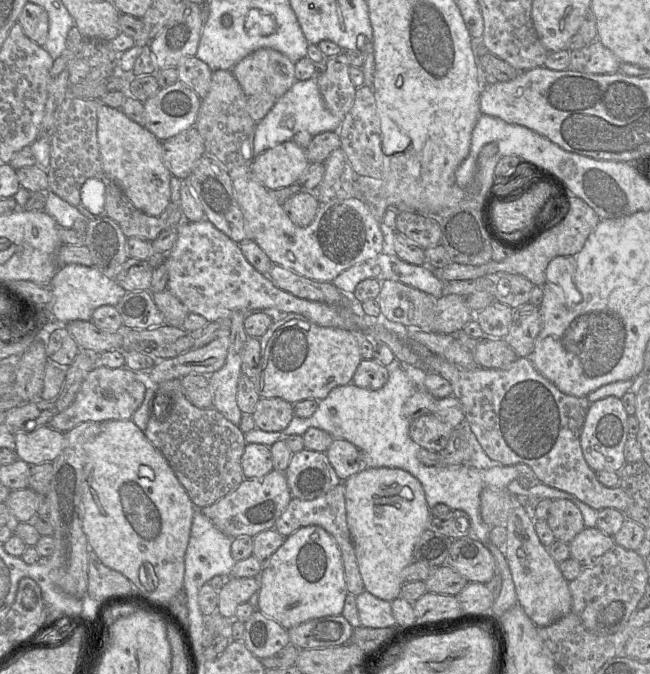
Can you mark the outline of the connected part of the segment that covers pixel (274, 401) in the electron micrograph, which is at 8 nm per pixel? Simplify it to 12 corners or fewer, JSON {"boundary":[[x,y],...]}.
{"boundary":[[260,397],[252,416],[256,428],[282,432],[294,405]]}

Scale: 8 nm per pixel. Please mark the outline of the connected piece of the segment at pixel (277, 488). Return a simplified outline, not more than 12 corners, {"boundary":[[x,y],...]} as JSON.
{"boundary":[[285,472],[244,479],[201,511],[231,538],[274,528]]}

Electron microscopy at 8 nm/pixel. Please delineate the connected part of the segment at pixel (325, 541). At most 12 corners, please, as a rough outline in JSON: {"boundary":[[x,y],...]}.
{"boundary":[[301,527],[261,573],[257,610],[286,630],[342,615],[341,551]]}

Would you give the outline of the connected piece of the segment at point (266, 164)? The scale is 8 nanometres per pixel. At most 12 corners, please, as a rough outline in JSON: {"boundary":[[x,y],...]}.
{"boundary":[[291,139],[256,156],[251,173],[275,190],[297,183],[309,164]]}

